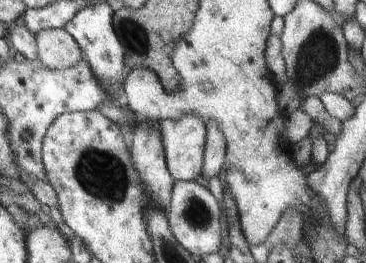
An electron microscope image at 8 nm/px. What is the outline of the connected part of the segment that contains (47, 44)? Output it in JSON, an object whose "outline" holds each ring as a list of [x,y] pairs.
{"outline":[[[66,28],[42,31],[38,36],[40,63],[52,70],[68,70],[86,59],[86,53]]]}

